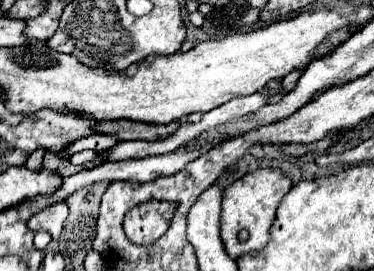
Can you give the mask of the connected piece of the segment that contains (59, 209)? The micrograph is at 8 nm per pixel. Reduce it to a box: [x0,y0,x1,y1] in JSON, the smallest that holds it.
[28,201,68,239]

